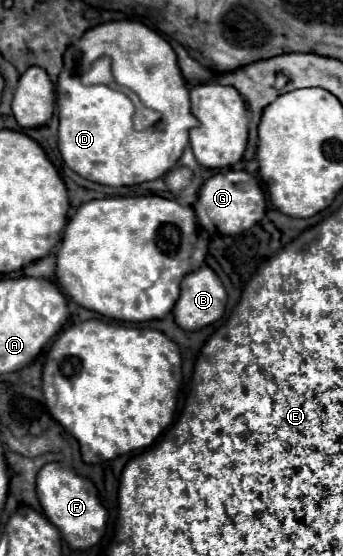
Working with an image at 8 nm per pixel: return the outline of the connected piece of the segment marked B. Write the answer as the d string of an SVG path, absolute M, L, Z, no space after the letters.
M203 266L183 278L173 316L183 330L199 330L223 316L225 302L227 294L219 276L209 266Z

